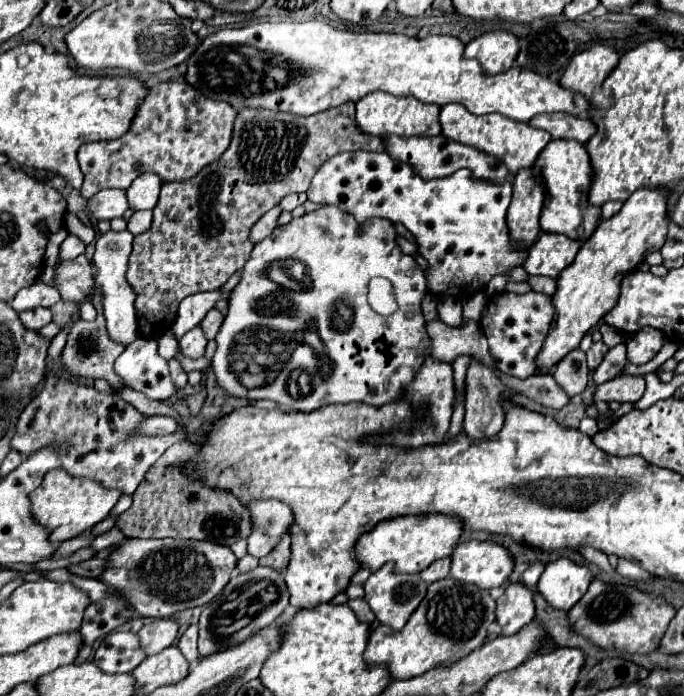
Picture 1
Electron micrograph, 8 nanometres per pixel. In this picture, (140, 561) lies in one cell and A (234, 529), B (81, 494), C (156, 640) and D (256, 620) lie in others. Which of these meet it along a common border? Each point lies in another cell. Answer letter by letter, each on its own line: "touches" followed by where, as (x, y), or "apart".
A: touches (180, 538)
B: apart
C: touches (157, 617)
D: touches (222, 590)

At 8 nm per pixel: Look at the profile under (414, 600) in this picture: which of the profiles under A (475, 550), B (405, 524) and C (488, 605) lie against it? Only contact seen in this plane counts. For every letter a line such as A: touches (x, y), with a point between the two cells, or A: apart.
A: apart
B: touches (394, 570)
C: touches (409, 617)

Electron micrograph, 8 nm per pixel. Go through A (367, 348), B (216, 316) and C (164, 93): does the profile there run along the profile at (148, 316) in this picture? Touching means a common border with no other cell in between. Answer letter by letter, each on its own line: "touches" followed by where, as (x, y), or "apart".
A: touches (248, 256)
B: apart
C: touches (209, 163)

